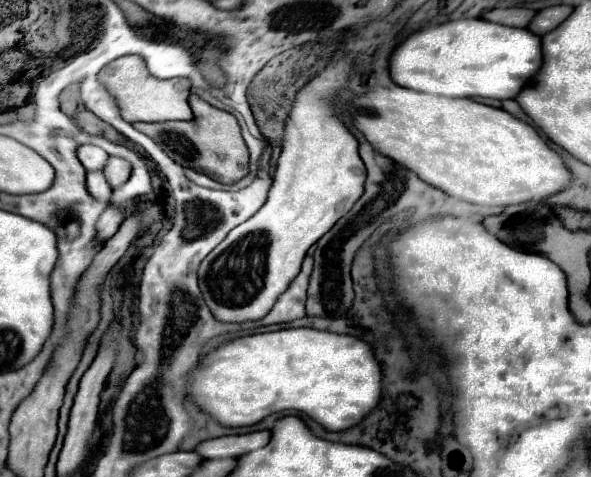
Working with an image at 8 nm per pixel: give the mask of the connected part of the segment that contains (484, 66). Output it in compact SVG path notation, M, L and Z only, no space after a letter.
M452 19L408 35L390 55L390 77L396 85L444 97L514 99L540 65L542 45L532 31L486 19Z

